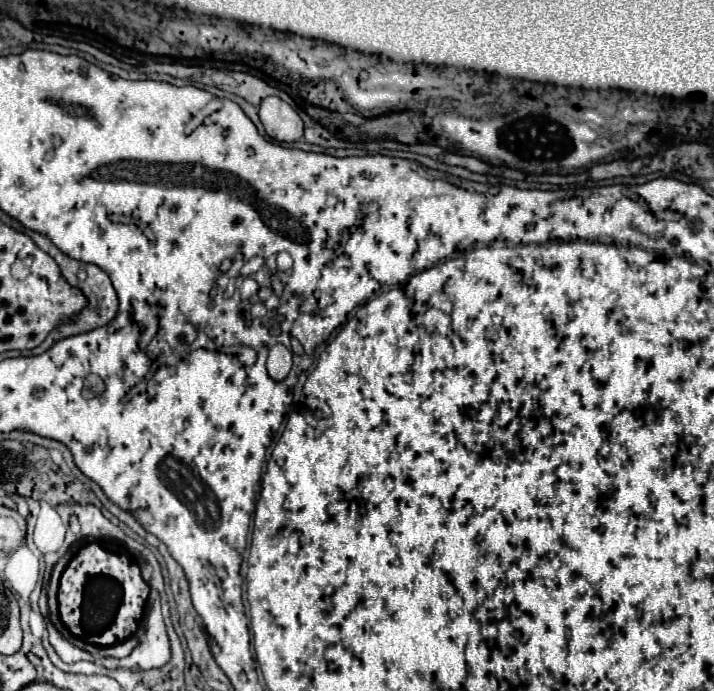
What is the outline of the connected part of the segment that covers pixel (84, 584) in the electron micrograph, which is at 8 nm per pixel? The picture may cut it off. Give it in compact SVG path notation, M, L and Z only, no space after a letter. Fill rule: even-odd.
M94 541L78 551L60 577L59 615L78 639L102 647L118 645L138 629L148 593L150 587L142 579L140 567L126 549L112 553Z

